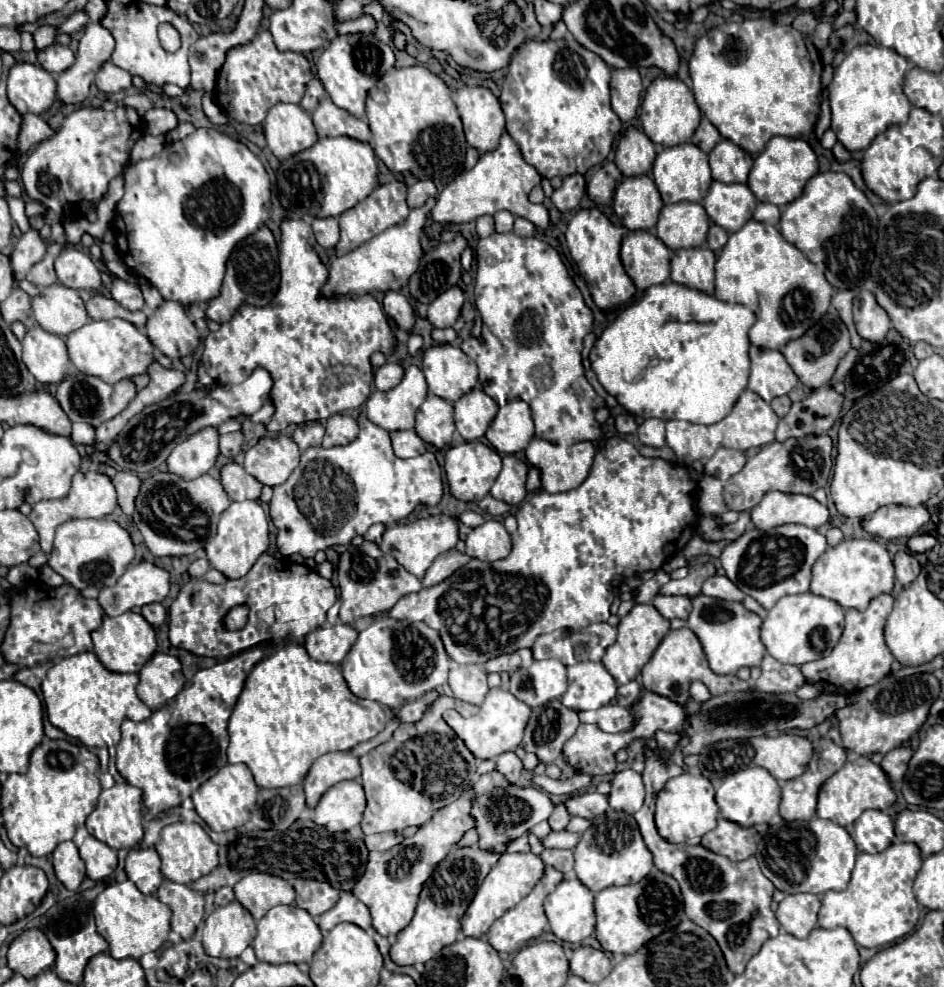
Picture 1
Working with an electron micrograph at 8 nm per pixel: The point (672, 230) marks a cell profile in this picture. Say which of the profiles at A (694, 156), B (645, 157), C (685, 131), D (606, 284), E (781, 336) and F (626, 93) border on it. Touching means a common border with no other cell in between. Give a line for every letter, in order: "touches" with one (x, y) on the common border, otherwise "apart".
A: touches (683, 201)
B: apart
C: apart
D: apart
E: apart
F: apart

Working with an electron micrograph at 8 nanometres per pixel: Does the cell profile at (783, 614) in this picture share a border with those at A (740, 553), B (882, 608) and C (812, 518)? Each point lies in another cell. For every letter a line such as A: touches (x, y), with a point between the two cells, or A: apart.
A: touches (787, 594)
B: touches (834, 645)
C: apart

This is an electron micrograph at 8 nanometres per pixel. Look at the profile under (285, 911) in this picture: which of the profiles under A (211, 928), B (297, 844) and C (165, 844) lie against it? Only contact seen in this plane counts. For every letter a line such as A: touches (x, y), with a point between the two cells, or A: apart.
A: touches (255, 933)
B: apart
C: apart

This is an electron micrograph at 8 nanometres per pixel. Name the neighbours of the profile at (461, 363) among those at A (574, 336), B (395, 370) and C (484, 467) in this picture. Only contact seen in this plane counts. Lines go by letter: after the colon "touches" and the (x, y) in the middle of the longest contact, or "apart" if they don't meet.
A: touches (477, 369)
B: apart
C: apart

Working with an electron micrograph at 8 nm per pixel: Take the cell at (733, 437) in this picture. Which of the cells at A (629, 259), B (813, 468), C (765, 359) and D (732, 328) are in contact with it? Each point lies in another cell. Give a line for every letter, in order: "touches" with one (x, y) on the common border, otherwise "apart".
A: apart
B: touches (766, 444)
C: touches (758, 395)
D: touches (731, 408)

